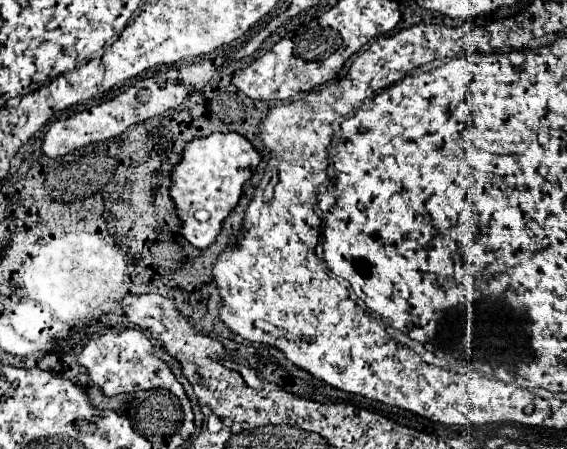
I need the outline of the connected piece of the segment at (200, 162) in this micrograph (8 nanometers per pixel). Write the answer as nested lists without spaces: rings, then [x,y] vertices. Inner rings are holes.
[[[216,132],[186,144],[182,162],[172,172],[170,196],[174,198],[178,216],[182,218],[180,232],[190,244],[204,250],[218,238],[224,220],[240,200],[244,182],[252,176],[250,170],[254,170],[260,162],[260,152],[238,132]]]

